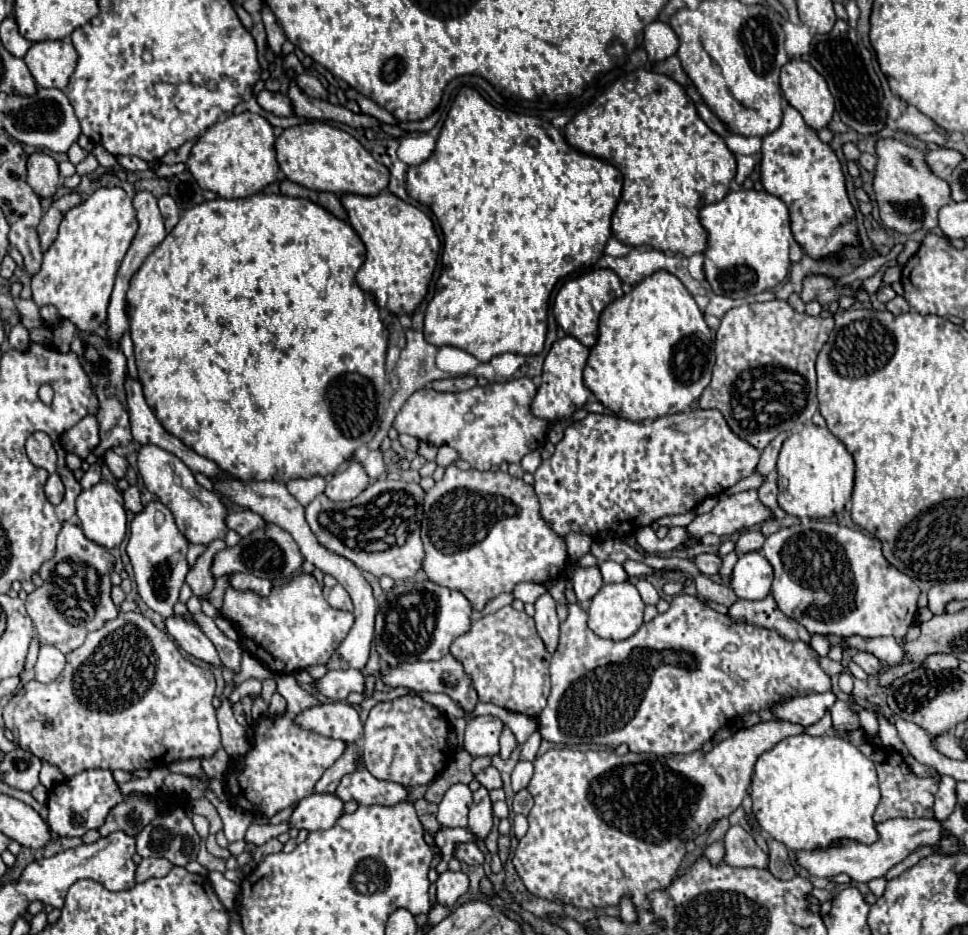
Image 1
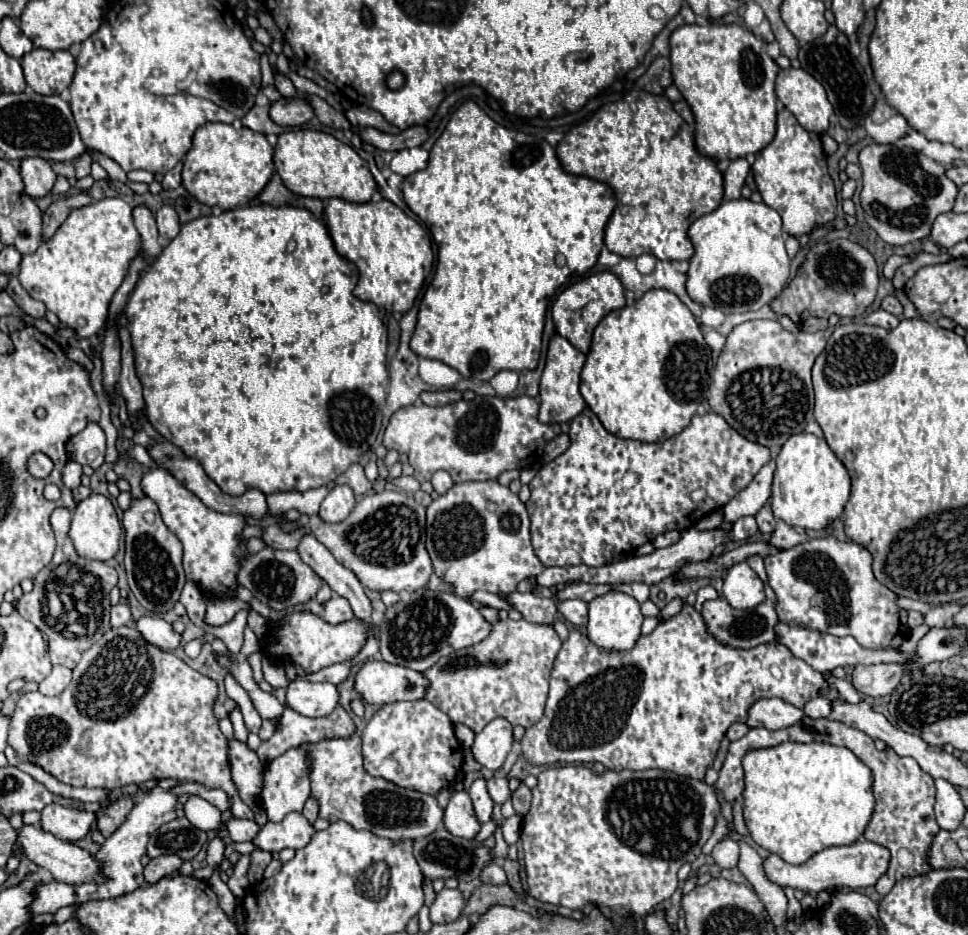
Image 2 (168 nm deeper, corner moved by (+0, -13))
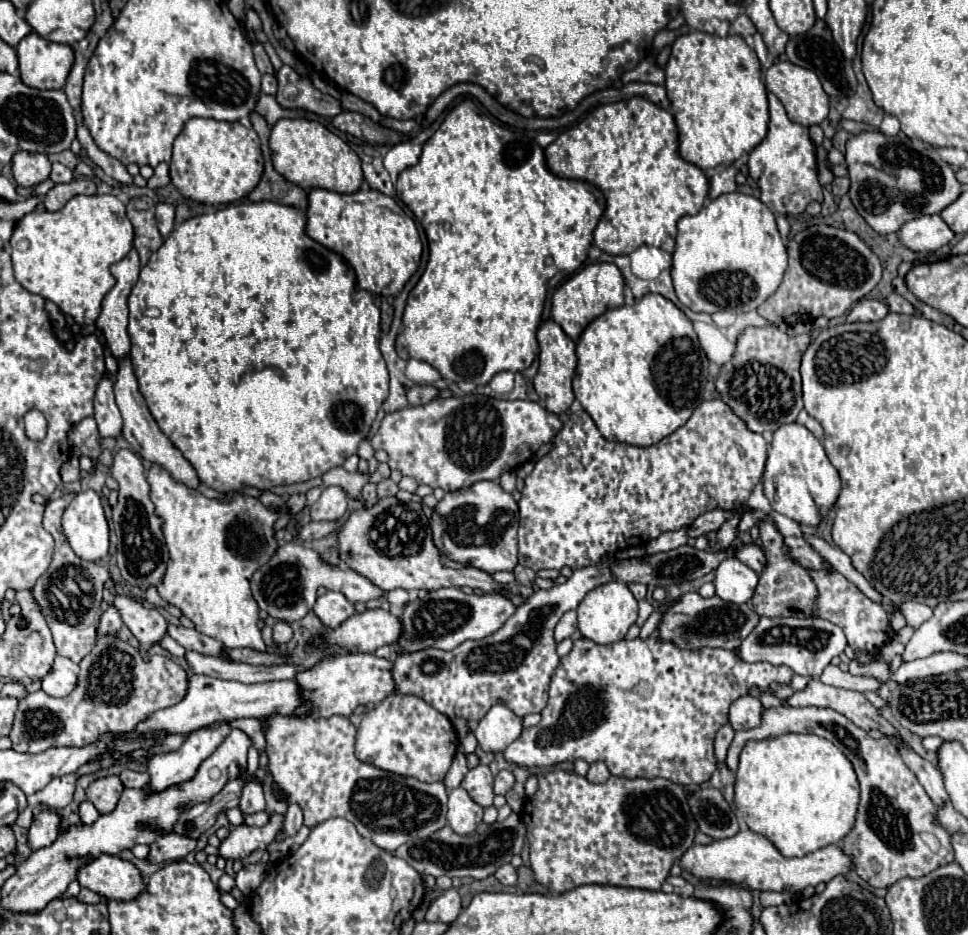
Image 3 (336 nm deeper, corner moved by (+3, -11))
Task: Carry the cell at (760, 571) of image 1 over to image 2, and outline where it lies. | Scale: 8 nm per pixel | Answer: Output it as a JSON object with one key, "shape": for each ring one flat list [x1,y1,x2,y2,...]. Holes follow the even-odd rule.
{"shape":[[737,563,725,575,723,597,735,609,753,609,765,601,765,585,747,563]]}

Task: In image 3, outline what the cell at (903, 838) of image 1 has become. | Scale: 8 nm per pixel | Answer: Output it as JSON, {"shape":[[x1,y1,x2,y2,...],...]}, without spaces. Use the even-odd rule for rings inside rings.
{"shape":[[740,831,734,837,712,841,708,845,692,845,680,859,680,867,688,873,692,873,698,879,716,879,716,881,728,881,736,885,746,885,748,889,756,891,788,891,788,893,800,893,808,885,826,883,836,875,846,875,852,869,852,861,842,849,828,845,814,853,808,853,806,857,782,857,772,841,768,841,764,835,758,835,754,831]]}

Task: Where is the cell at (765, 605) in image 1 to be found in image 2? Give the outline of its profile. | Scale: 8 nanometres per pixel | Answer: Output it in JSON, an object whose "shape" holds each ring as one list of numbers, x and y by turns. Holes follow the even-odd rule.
{"shape":[[715,599,715,601,707,601,703,605,701,615,703,615,705,623,707,623,709,633,713,637,717,637,721,643,727,643,731,647,751,649,755,645,771,643,771,641,777,639,775,625,779,623,779,619,777,619,777,613,775,613,771,601,763,601,761,605,757,605,755,609,749,609,749,611,739,611,739,609,729,607,729,603,725,599]]}

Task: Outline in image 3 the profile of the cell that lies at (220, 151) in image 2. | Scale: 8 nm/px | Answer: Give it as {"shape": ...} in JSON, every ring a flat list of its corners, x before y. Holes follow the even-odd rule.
{"shape":[[192,117,172,145,172,185,186,199,198,203,226,205,240,201,258,185,262,169,264,159,260,153,260,139,254,129,246,129,242,123]]}

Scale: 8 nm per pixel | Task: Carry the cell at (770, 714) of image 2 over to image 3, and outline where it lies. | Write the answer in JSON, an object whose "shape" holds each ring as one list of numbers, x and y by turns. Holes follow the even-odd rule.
{"shape":[[746,695,746,697,740,697,736,699,732,705,730,705,730,713,728,713,728,723,732,725,734,731,740,731,740,729,752,729,752,727,758,727,760,725,760,715,762,715,762,703,752,697,752,695]]}

